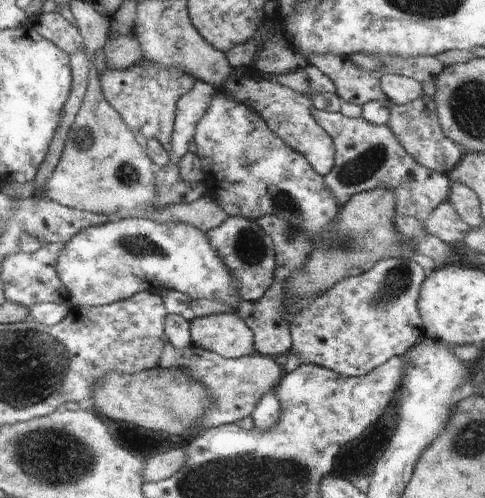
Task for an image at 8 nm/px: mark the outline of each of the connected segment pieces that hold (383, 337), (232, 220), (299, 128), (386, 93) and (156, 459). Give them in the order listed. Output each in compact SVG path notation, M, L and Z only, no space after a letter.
M392 257L375 262L370 270L358 276L338 281L290 318L292 345L289 353L298 354L302 363L317 364L342 376L351 377L364 376L387 360L406 354L427 337L417 307L419 290L427 275L427 270L411 258Z
M230 216L219 227L213 228L205 235L230 271L239 298L250 302L260 300L270 288L275 275L275 250L270 236L257 221Z
M307 64L303 68L303 74L307 80L307 91L298 92L293 88L282 86L278 82L264 79L262 74L253 66L233 67L222 86L219 87L222 94L237 103L245 104L254 112L257 112L288 147L299 152L311 164L314 172L320 176L326 176L335 163L335 146L332 137L316 122L312 116L313 100L315 94L335 93L332 80L315 66Z
M383 73L380 76L379 93L389 103L407 105L422 96L422 85L416 80L402 76Z
M188 439L182 440L182 445L178 446L178 448L172 448L168 452L164 452L164 454L147 456L144 482L161 481L176 474L187 460L187 454L185 453L186 444L188 444Z

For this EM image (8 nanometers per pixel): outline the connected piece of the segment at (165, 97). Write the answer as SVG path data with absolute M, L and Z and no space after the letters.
M140 60L134 67L125 69L106 66L100 81L106 100L125 120L130 130L138 130L147 139L156 139L169 149L177 102L197 80L180 67Z

